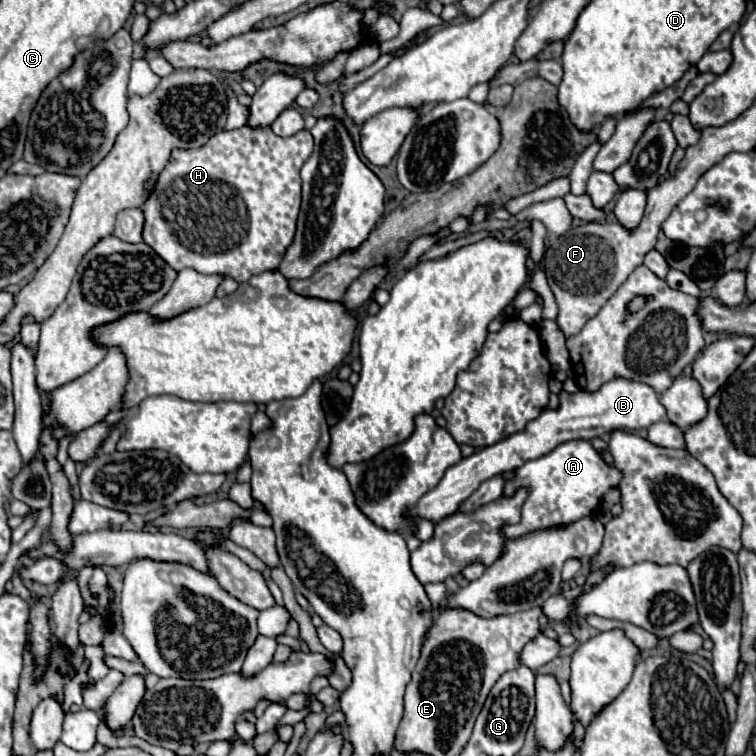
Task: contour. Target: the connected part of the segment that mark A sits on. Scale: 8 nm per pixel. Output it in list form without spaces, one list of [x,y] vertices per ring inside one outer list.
[[[568,440],[560,446],[556,446],[552,452],[528,460],[522,468],[516,468],[516,478],[506,482],[504,494],[514,494],[520,486],[528,488],[528,498],[522,506],[522,520],[514,526],[504,526],[506,538],[518,538],[526,532],[550,528],[558,524],[574,522],[582,516],[594,516],[602,496],[618,486],[622,474],[614,466],[606,466],[600,458],[600,454],[592,448],[586,440]]]

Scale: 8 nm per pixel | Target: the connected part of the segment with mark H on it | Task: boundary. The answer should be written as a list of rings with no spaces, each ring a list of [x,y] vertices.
[[[242,126],[236,130],[220,130],[218,134],[214,134],[204,146],[196,148],[196,150],[174,150],[172,158],[168,162],[168,166],[164,168],[164,174],[160,174],[160,178],[156,180],[156,186],[152,190],[152,194],[148,196],[148,202],[144,202],[144,206],[140,208],[144,212],[144,244],[152,246],[152,250],[156,250],[156,254],[160,254],[160,258],[164,258],[164,262],[168,262],[168,266],[172,266],[174,270],[182,270],[182,268],[194,268],[200,274],[222,274],[222,276],[230,276],[236,282],[248,282],[252,276],[266,272],[266,270],[276,270],[286,248],[290,246],[292,238],[294,238],[294,230],[296,230],[296,218],[298,218],[298,210],[300,210],[300,168],[302,164],[310,158],[312,154],[312,136],[308,130],[300,130],[294,136],[288,138],[280,138],[276,134],[272,134],[272,128],[254,128],[254,126]]]

